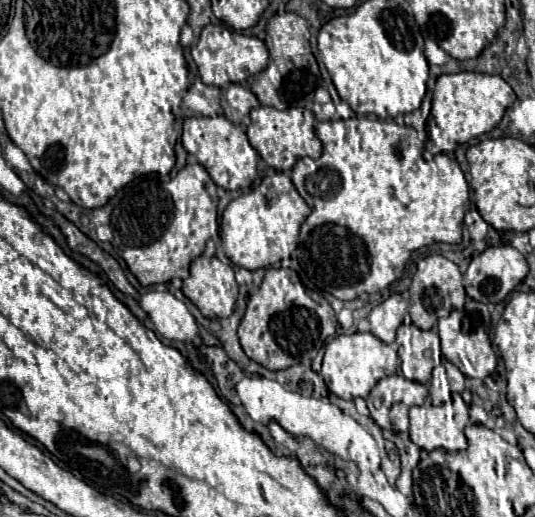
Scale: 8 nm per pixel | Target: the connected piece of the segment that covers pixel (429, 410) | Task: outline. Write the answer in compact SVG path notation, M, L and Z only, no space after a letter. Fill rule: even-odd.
M421 405L409 409L409 435L411 441L425 451L445 449L459 451L467 449L467 439L463 429L457 425L453 417L451 405Z

